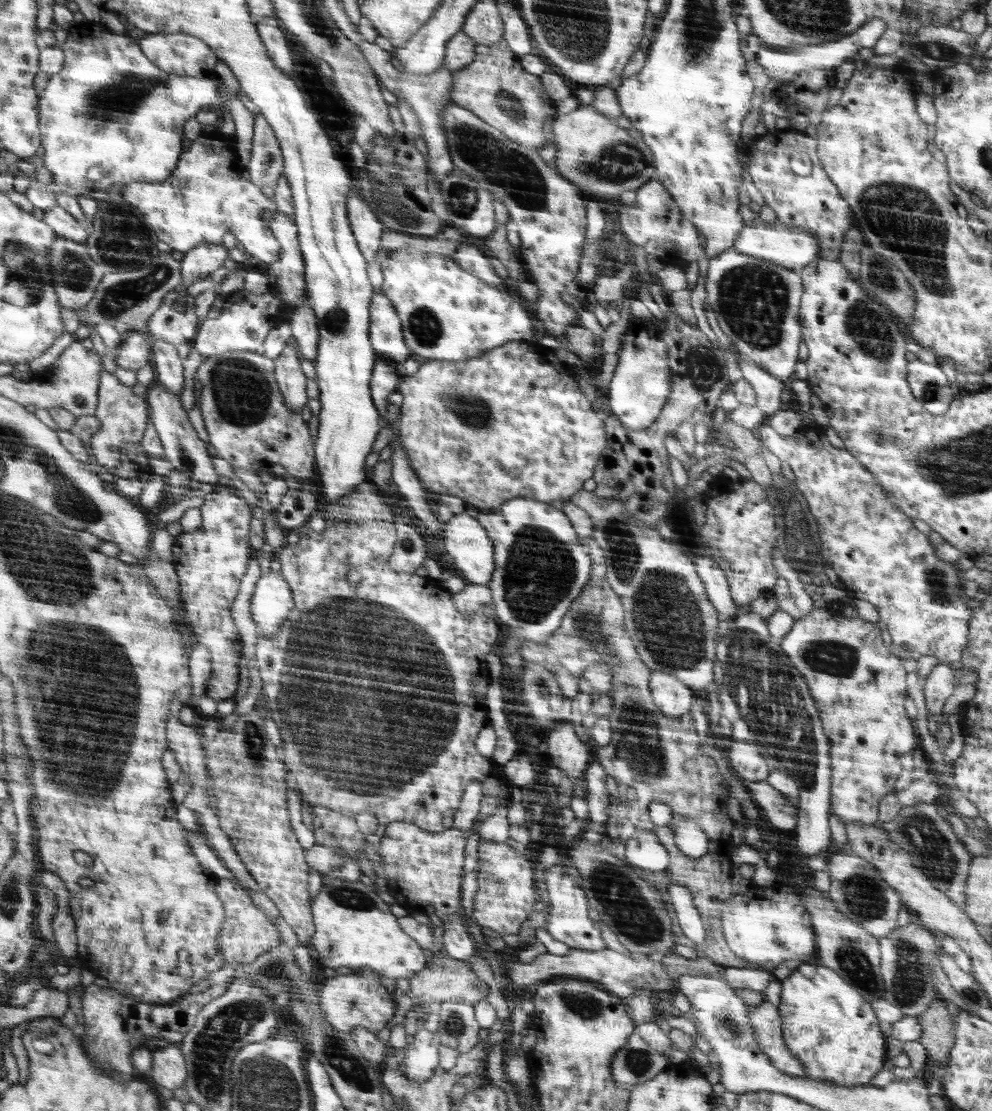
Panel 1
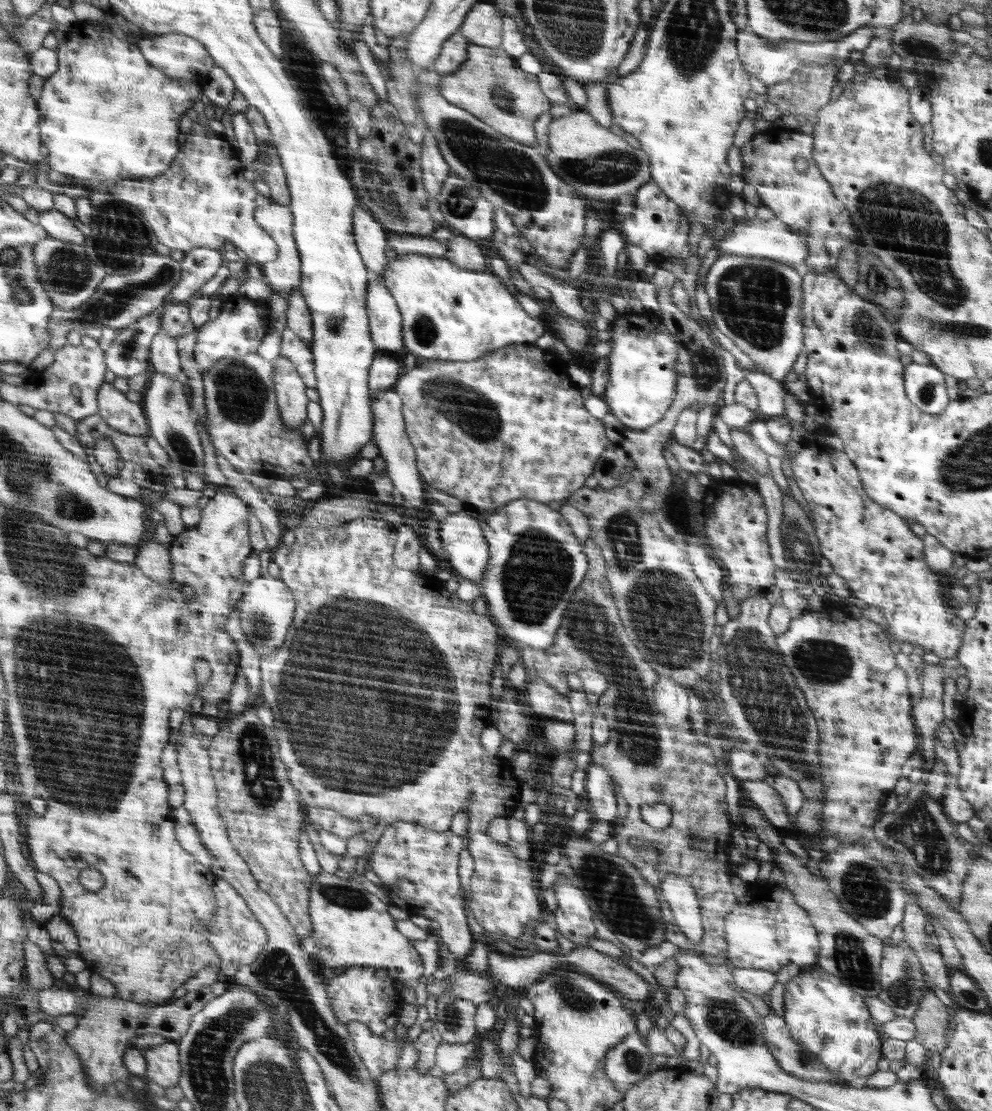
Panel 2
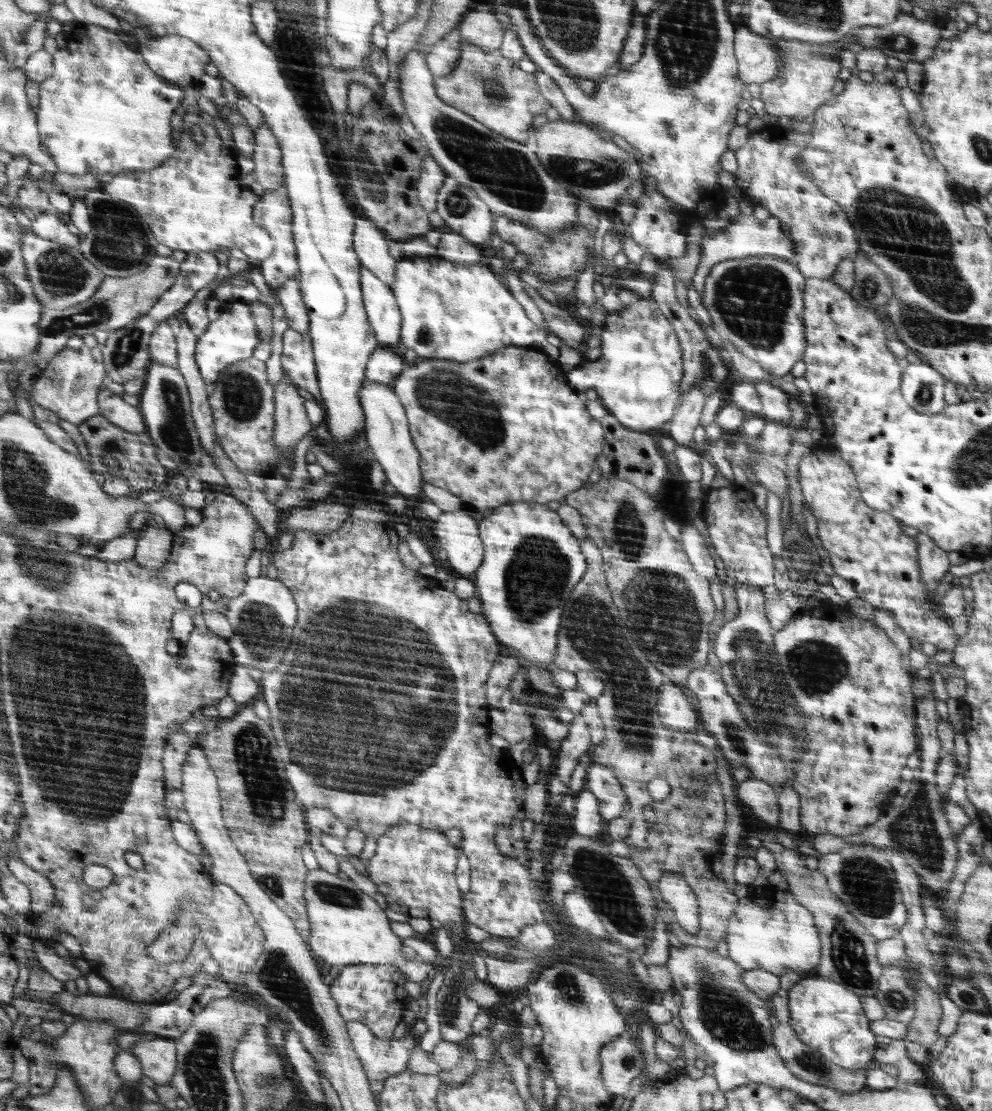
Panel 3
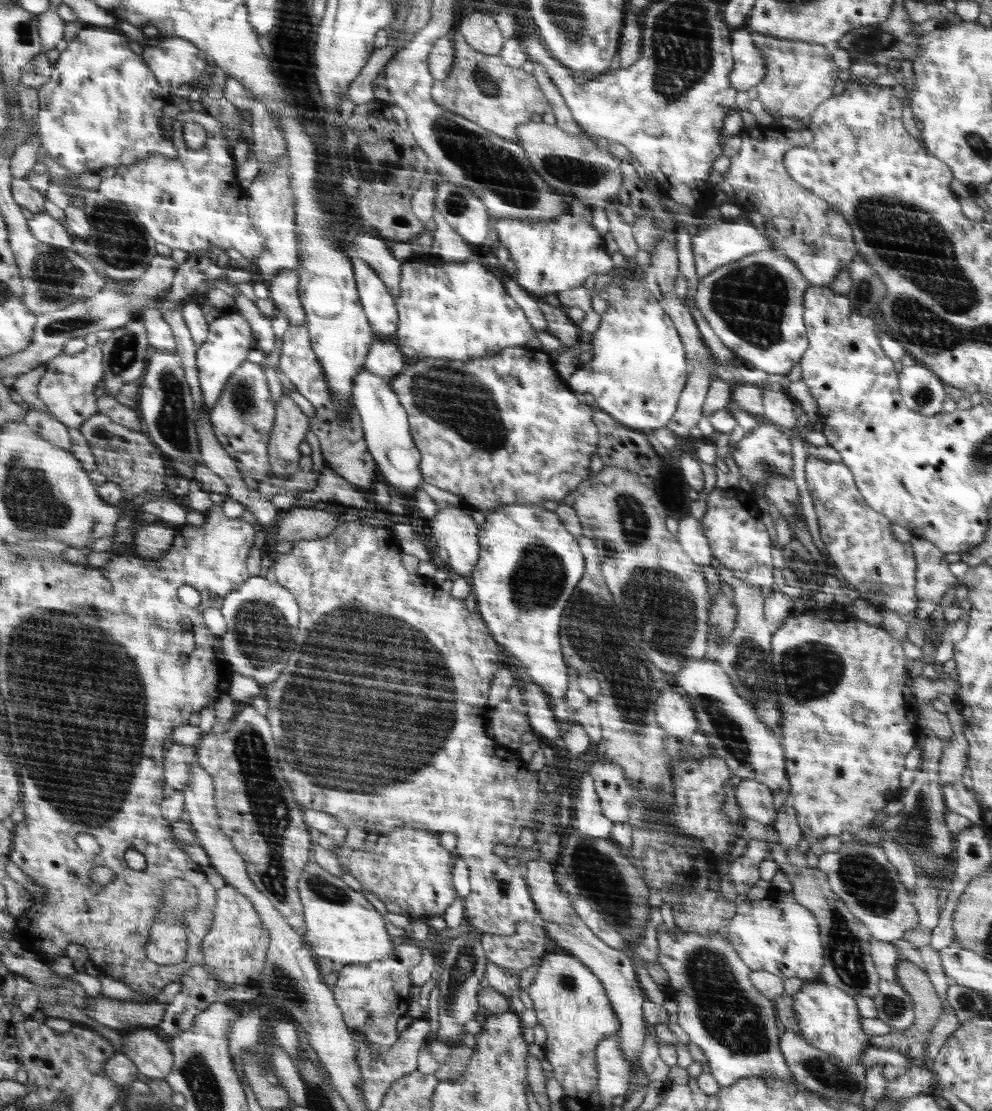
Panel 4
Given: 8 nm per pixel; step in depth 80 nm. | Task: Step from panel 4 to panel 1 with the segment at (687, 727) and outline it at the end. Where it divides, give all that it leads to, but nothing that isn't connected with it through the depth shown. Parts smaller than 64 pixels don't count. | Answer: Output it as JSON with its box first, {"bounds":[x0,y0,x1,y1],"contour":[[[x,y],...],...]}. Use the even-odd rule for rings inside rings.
{"bounds":[650,670,692,716],"contour":[[[652,670],[650,685],[651,697],[660,710],[668,716],[682,716],[692,706],[692,690],[675,675],[662,670]]]}

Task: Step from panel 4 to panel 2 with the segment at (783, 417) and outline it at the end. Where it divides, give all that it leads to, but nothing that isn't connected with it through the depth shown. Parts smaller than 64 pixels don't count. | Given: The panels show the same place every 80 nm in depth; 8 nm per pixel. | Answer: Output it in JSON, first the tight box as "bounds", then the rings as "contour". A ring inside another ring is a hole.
{"bounds":[745,371,788,418],"contour":[[[745,371],[745,380],[752,386],[758,398],[760,414],[769,418],[785,416],[784,396],[788,393],[782,381],[761,371]]]}

